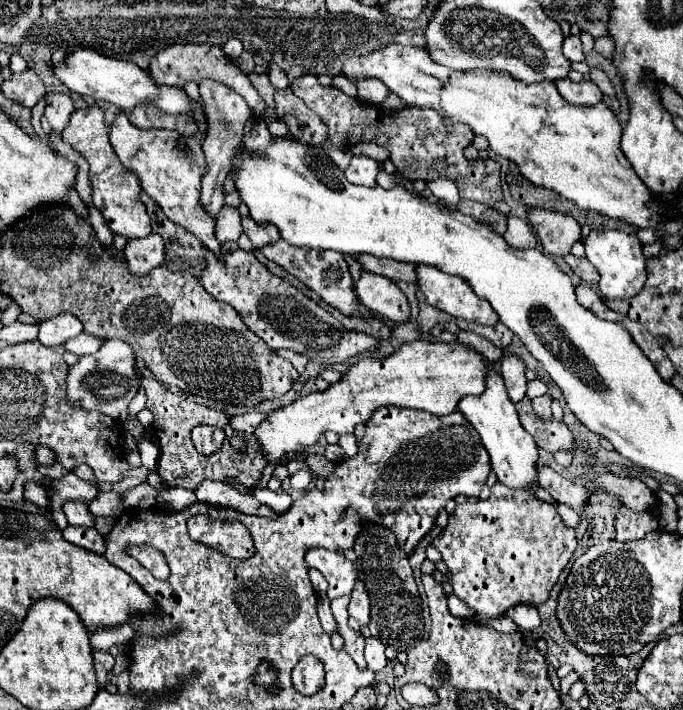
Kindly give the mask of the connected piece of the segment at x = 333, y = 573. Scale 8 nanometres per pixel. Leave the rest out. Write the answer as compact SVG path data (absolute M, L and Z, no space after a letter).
M315 547L305 553L305 561L309 567L315 567L325 575L325 579L329 583L327 597L331 601L341 595L351 593L351 589L357 581L357 567L351 561L347 561L341 553L329 551L323 547Z

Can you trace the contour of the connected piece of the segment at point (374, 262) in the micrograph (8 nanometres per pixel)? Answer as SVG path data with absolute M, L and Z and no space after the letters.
M355 255L363 271L371 271L383 277L389 277L393 281L415 281L415 265L403 263L403 261L391 261L391 259L379 259L379 257L359 257Z

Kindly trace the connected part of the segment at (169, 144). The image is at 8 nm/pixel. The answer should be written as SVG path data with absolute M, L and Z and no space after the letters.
M117 113L117 119L111 123L109 141L123 163L123 167L139 177L141 189L161 205L163 213L177 225L185 227L189 233L193 233L209 251L213 251L217 257L221 255L221 243L215 239L215 219L211 219L203 207L199 205L199 193L201 193L201 177L207 171L205 155L201 151L201 143L197 135L185 137L177 131L169 129L139 129L131 125L127 115Z

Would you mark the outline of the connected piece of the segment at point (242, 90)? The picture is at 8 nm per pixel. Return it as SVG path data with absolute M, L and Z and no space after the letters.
M187 43L187 45L171 45L163 51L157 53L157 57L151 59L149 63L149 75L153 77L153 81L157 85L171 85L171 87L183 87L185 81L195 81L199 83L201 79L205 77L211 77L211 79L217 79L217 81L223 81L225 85L229 85L231 89L235 89L239 95L245 97L245 101L249 103L251 111L257 115L261 115L265 103L261 99L261 95L257 93L257 89L251 85L251 81L247 79L247 75L235 67L223 53L223 49L219 45L197 45L197 43Z

